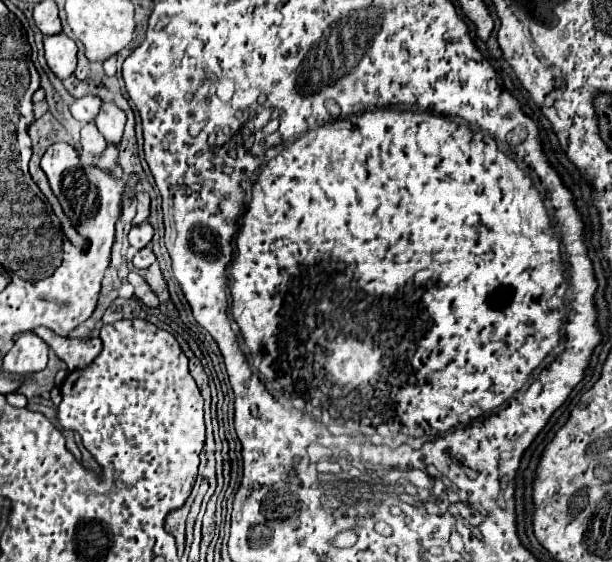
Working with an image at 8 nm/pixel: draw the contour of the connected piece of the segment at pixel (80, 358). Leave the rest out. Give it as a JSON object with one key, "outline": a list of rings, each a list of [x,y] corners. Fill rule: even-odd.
{"outline":[[[35,327],[35,335],[39,335],[53,351],[55,355],[67,365],[69,371],[73,369],[85,369],[103,349],[101,339],[73,339],[73,337],[61,337],[45,327]]]}

